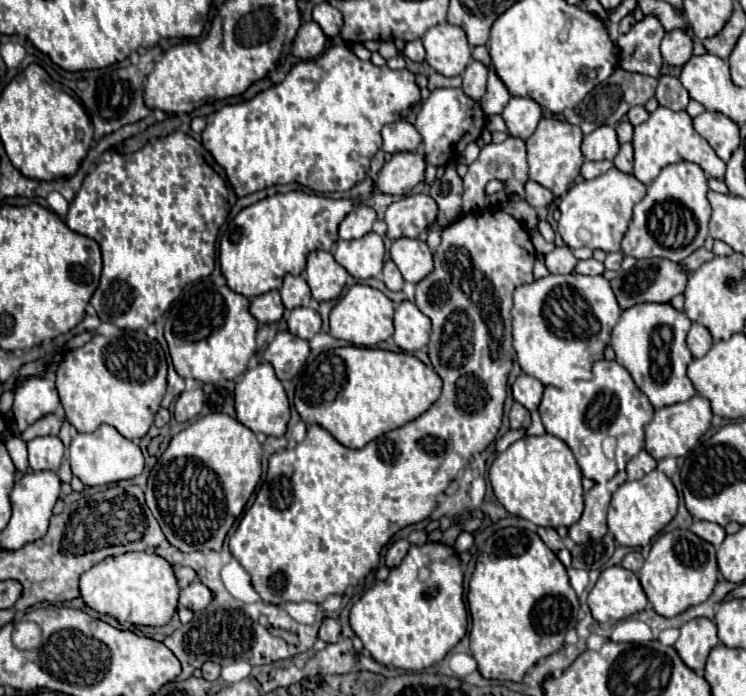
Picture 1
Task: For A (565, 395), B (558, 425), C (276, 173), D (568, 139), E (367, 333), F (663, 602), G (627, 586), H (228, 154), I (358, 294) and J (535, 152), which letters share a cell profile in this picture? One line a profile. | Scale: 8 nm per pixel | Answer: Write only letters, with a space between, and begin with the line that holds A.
A B
C H
D J
E I
F
G

